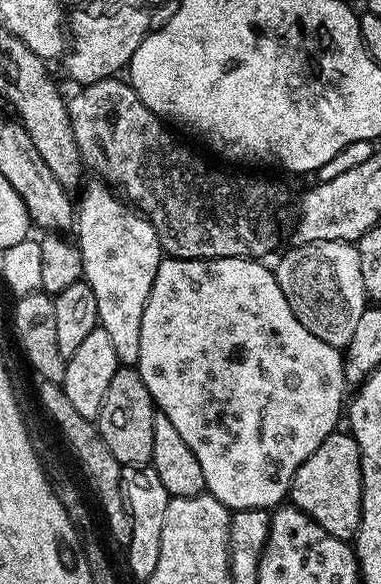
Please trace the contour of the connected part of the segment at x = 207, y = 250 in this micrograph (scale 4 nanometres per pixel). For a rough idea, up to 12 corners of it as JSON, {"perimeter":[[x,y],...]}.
{"perimeter":[[105,77],[69,98],[83,166],[163,254],[262,259],[280,186],[201,161]]}

